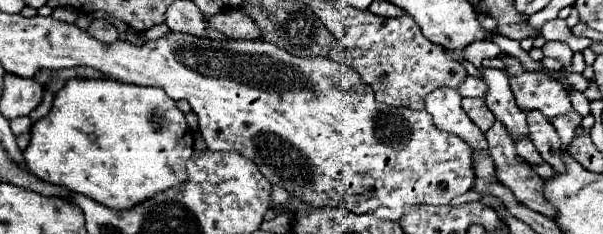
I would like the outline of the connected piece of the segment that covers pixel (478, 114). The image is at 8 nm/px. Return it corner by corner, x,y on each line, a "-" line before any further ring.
463,99
463,109
465,109
465,113
469,115
469,119
471,119
483,133
495,123
493,113
485,107
485,101
483,101
483,99

